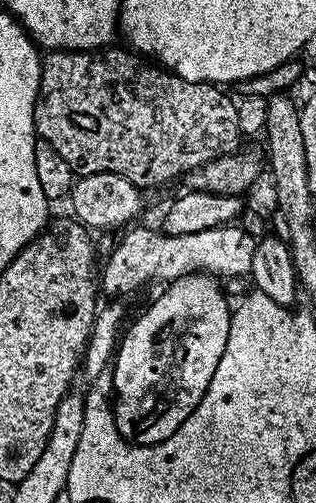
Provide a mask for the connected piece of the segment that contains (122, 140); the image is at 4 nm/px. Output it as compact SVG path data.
M107 45L101 49L92 51L63 51L61 49L50 49L42 55L42 72L40 73L40 89L38 90L38 100L34 106L34 130L37 138L43 143L52 145L64 159L68 161L74 169L83 175L92 173L116 173L126 179L131 179L140 189L154 187L157 183L166 183L169 179L181 180L190 174L196 167L202 167L205 163L218 159L221 155L228 155L239 150L240 141L244 136L240 129L240 117L238 116L237 102L225 95L221 86L213 83L197 83L182 79L173 71L166 70L161 65L155 65L147 61L141 54L133 50L125 49L121 51L118 45Z

